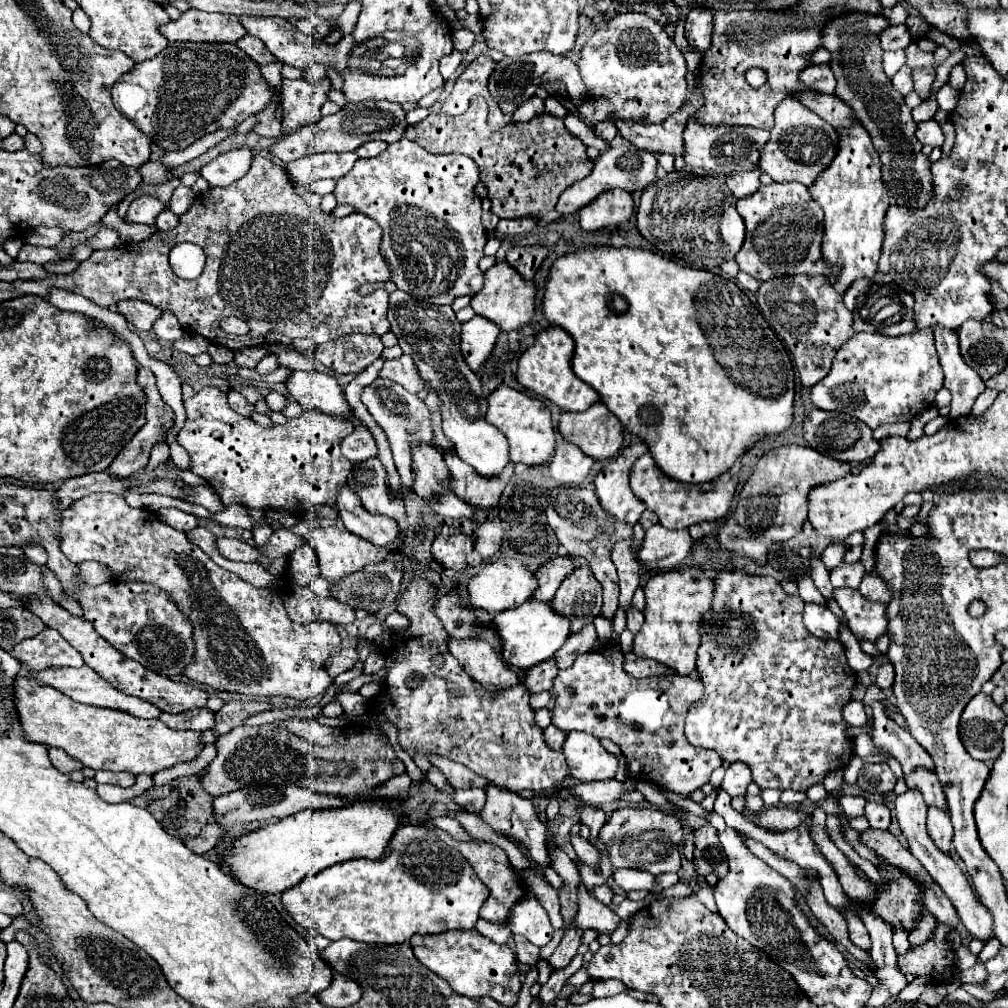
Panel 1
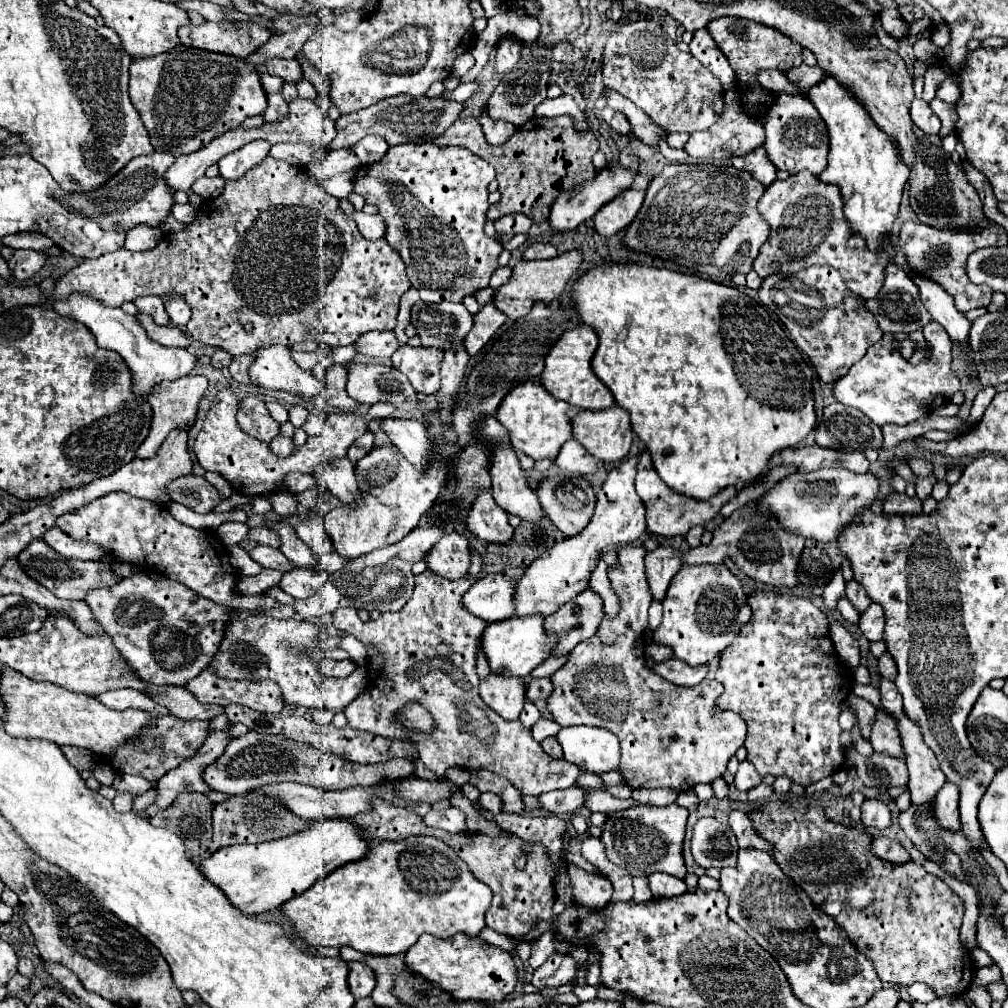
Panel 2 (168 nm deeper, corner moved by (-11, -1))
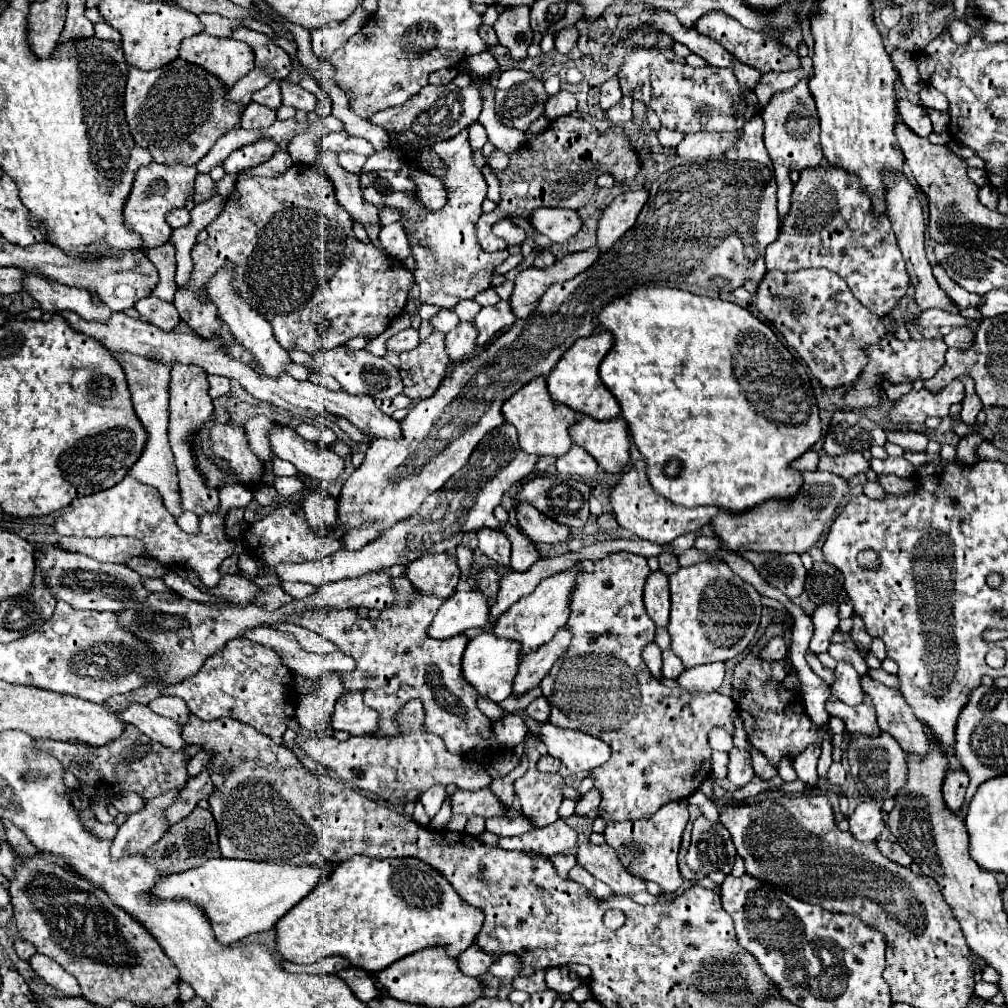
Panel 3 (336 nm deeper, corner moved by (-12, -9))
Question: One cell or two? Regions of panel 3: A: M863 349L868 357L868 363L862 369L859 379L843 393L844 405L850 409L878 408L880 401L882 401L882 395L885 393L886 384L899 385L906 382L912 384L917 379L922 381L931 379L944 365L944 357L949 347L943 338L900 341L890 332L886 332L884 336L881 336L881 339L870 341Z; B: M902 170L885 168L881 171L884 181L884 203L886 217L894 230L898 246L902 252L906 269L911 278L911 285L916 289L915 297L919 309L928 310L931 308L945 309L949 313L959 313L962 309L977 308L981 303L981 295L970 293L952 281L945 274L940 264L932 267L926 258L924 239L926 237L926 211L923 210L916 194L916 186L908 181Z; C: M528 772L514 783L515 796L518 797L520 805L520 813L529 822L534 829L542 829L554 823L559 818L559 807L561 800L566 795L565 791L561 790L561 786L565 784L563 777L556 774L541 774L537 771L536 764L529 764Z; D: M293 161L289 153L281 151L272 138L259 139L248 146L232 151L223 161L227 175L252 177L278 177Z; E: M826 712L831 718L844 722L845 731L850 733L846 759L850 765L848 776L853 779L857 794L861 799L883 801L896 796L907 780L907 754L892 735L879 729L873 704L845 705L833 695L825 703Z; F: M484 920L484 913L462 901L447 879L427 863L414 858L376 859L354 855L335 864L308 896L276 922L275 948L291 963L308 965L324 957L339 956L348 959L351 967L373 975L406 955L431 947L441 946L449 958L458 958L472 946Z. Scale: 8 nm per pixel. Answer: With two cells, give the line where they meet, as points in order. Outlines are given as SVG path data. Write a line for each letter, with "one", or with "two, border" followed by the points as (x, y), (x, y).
A: one
B: two, border (933, 267), (932, 274), (937, 284), (960, 309)
C: one
D: two, border (278, 150), (258, 165), (247, 168), (242, 174)
E: two, border (880, 730), (875, 735), (861, 732), (852, 732), (850, 734)
F: one

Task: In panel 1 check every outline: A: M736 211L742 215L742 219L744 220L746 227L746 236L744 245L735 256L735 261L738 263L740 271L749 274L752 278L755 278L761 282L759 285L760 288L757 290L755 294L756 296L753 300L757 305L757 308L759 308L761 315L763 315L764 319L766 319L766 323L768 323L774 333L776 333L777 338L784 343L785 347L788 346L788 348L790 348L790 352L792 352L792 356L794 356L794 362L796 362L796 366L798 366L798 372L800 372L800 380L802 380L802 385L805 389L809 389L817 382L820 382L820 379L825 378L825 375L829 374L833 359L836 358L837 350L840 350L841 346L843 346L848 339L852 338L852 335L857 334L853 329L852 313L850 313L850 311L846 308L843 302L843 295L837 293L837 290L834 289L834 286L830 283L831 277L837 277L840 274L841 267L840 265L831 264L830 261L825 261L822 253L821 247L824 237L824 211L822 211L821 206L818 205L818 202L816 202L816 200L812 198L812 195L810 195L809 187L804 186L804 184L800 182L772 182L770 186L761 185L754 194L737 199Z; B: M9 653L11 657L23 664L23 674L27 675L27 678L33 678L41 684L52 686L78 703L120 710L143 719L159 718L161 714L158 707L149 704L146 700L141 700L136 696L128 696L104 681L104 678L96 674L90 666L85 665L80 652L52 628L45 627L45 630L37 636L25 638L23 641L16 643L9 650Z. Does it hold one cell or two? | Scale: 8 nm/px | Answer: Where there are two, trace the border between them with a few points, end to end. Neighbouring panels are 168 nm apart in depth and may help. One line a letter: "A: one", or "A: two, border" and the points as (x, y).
A: two, border (829, 278), (821, 274), (798, 273), (793, 275), (784, 274), (761, 282)
B: two, border (84, 665), (79, 667), (44, 668), (39, 671), (33, 671), (29, 668), (24, 669)

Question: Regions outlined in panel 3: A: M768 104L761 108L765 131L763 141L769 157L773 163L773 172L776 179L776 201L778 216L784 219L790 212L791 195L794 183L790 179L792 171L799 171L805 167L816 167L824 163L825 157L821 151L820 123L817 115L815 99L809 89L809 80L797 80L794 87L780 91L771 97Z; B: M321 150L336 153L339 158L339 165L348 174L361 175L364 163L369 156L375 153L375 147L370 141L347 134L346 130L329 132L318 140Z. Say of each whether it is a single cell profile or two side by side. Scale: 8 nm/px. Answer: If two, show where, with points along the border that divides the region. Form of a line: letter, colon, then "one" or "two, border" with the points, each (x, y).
A: one
B: two, border (338, 155), (342, 151), (350, 151), (368, 156)

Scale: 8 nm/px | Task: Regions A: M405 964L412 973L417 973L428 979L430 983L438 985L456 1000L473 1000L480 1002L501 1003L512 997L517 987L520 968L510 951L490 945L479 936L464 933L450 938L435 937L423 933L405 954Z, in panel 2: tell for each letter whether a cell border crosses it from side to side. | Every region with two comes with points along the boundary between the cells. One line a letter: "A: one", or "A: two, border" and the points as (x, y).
A: one

